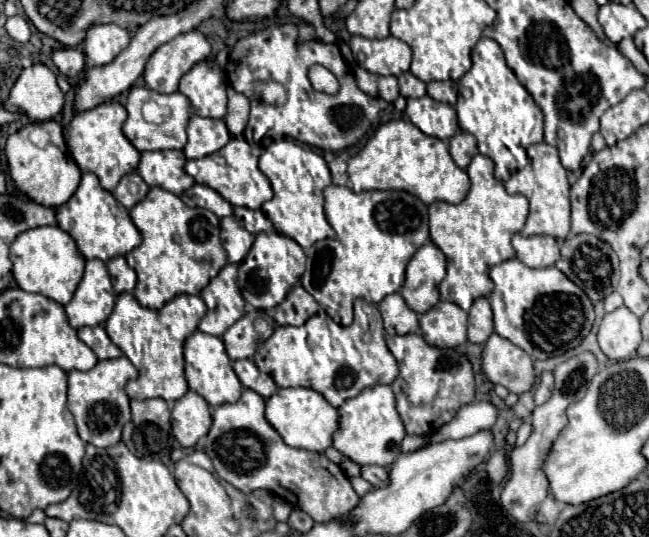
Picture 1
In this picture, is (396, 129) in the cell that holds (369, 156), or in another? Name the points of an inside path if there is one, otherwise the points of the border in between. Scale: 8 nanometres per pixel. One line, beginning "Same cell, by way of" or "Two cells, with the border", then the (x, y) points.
Same cell, by way of (370, 148)

